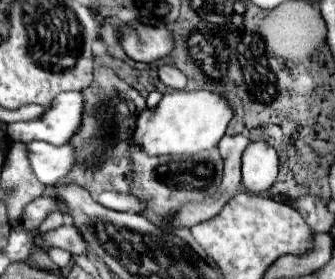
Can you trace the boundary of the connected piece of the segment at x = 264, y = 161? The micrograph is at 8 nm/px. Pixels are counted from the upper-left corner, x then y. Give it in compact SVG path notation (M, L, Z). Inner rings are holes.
M249 142L243 152L243 186L249 192L265 192L277 178L279 162L275 150L267 142Z

